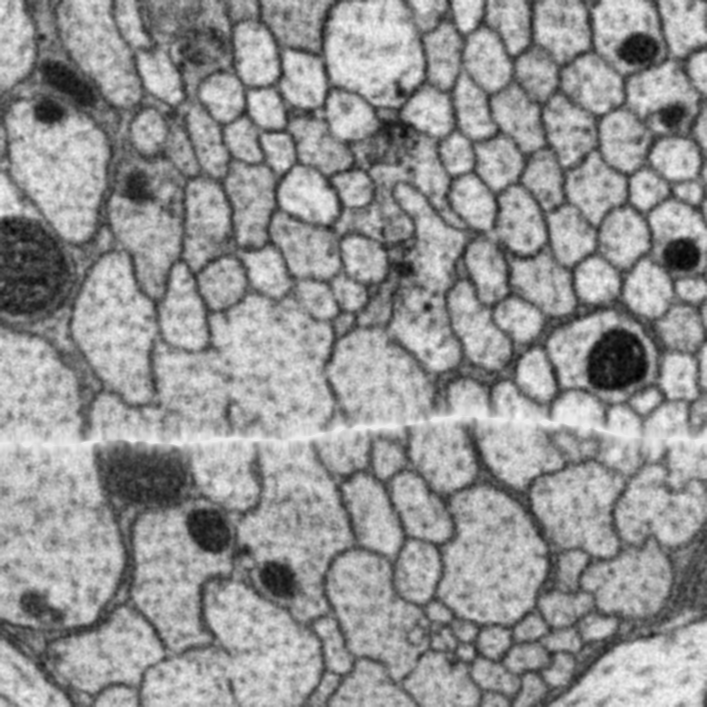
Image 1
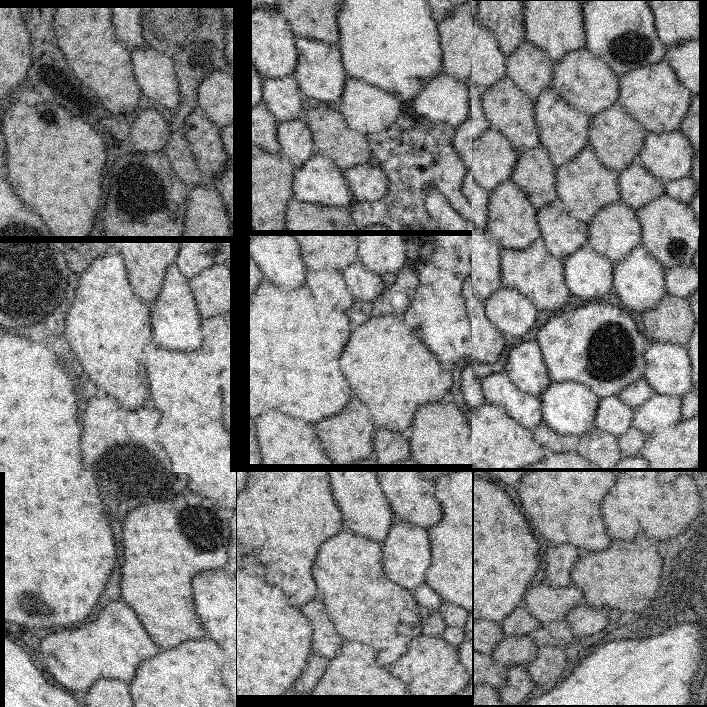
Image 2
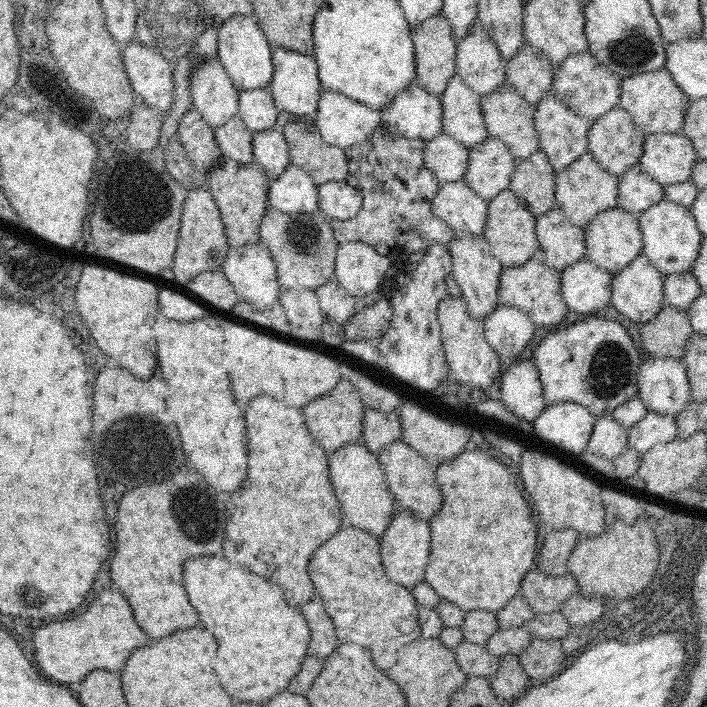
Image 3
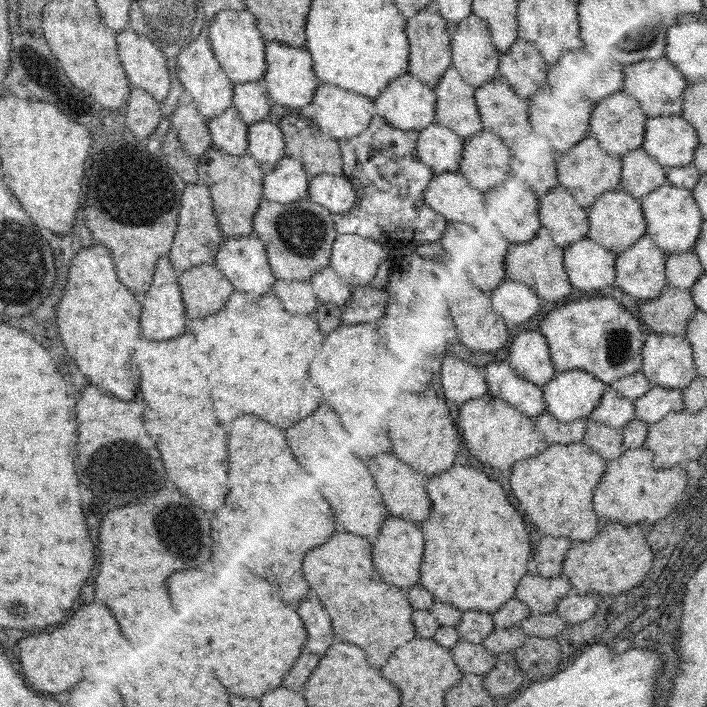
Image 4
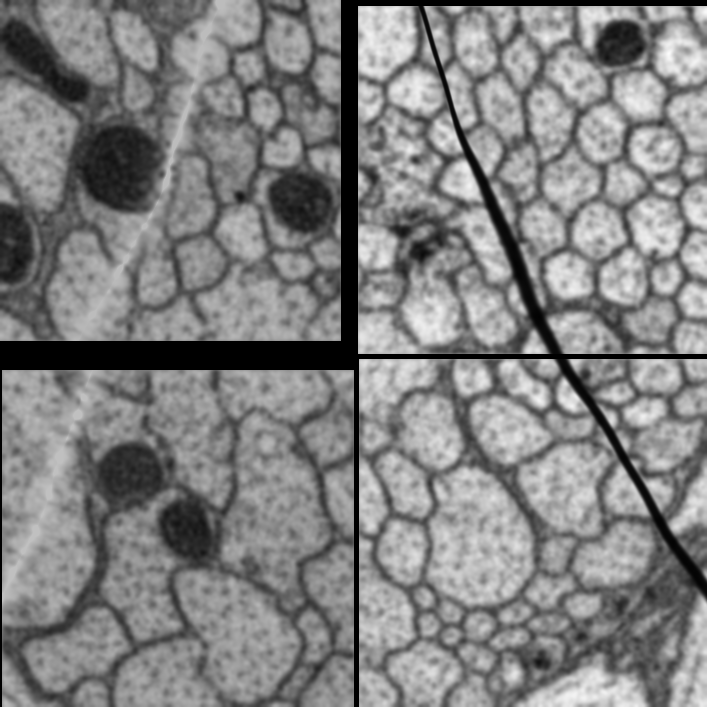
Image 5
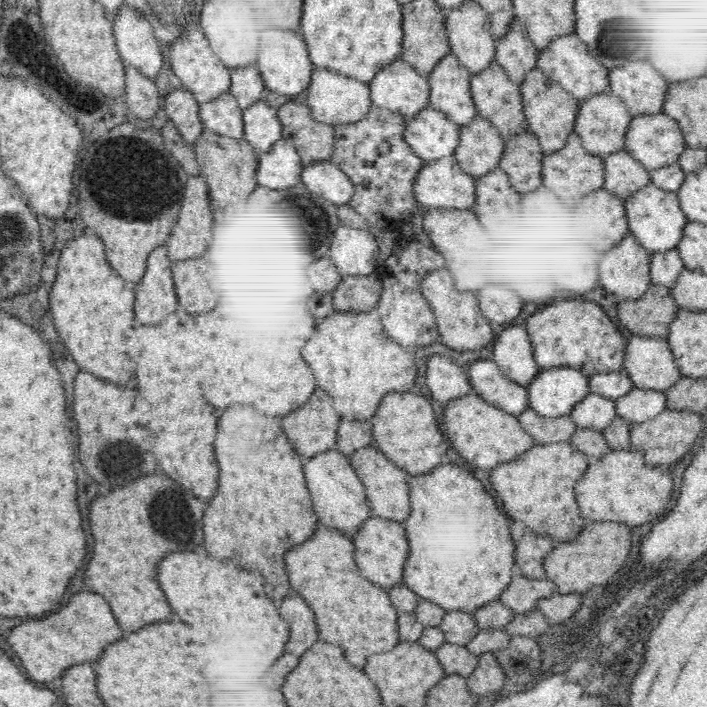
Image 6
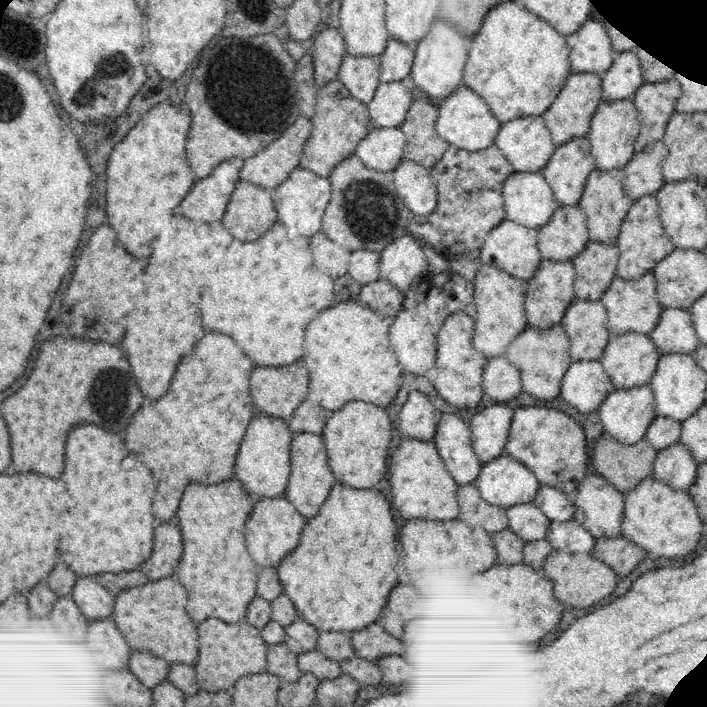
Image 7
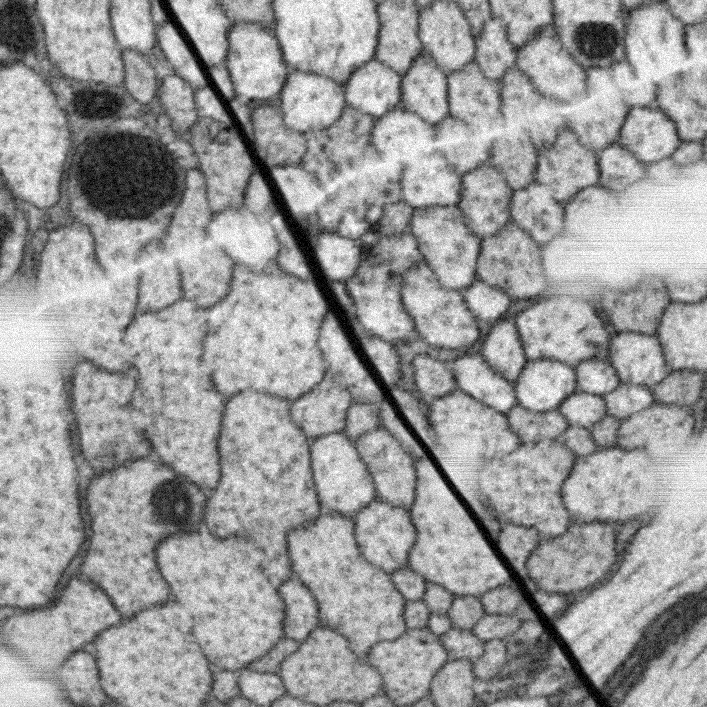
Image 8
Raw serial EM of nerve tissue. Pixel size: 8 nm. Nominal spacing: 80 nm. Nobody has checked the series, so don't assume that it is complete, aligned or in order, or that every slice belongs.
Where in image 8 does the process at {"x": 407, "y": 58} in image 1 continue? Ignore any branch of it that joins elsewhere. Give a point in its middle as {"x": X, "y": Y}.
{"x": 328, "y": 25}

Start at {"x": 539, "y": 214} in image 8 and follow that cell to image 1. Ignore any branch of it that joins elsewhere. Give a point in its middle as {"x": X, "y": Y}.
{"x": 571, "y": 238}

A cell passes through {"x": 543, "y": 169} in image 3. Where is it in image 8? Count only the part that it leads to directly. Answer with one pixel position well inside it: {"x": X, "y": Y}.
{"x": 514, "y": 154}

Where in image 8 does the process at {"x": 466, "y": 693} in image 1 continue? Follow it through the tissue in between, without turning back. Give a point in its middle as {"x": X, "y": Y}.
{"x": 407, "y": 665}

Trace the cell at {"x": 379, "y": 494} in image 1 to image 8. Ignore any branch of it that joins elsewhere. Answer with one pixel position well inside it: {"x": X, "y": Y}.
{"x": 343, "y": 483}

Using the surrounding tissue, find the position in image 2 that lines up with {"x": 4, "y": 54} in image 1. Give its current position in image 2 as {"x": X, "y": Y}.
{"x": 7, "y": 61}

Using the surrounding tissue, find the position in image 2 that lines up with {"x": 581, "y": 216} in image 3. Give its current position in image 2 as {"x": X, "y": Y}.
{"x": 576, "y": 206}

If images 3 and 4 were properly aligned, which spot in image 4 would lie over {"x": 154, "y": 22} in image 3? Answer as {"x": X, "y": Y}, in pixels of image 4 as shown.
{"x": 153, "y": 18}

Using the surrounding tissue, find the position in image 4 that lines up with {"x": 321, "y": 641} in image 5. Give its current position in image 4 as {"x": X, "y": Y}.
{"x": 317, "y": 627}

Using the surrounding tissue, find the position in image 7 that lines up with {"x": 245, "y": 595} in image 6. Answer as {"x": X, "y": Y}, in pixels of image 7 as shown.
{"x": 137, "y": 506}

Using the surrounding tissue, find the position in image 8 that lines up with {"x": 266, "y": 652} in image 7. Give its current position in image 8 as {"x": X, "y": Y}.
{"x": 448, "y": 646}

